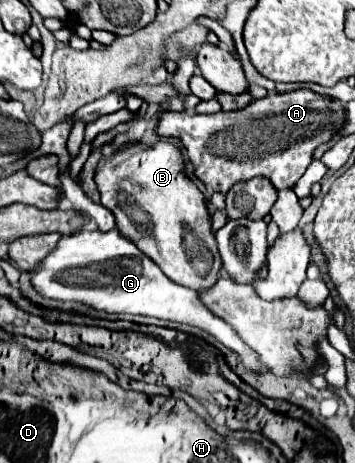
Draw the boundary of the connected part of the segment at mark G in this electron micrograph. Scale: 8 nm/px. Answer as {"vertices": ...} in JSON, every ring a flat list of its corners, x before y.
{"vertices":[[116,227,110,231,98,231,98,229,82,229,74,235,64,235,58,243,58,247,40,263,38,269,34,269,32,275,32,283,34,287,50,299,62,299,62,301,82,301,94,309,106,311,106,313,132,313,132,315,148,315,148,317,158,317,158,319,168,319,168,321,178,321,178,323,186,323,186,325,194,325,198,329,208,331,210,335,214,335,216,339,220,339,228,349,236,351,242,361,248,365,248,369,252,371,262,371,264,365,260,363,260,359,256,357,256,353,252,349,248,349,248,345,244,345,244,341,240,341,240,337,236,337,236,331,232,331,232,327,228,323,224,323,220,317,214,317,198,299,198,293,178,285,174,281,170,281,160,267,156,267,156,263,144,255,128,237,124,237]]}

